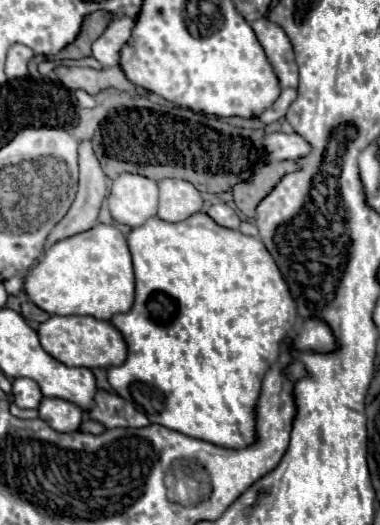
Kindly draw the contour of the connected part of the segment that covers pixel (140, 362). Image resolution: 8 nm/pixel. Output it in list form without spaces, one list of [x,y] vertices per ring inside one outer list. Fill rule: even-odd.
[[[195,213],[181,223],[165,223],[153,217],[145,225],[133,229],[127,235],[127,241],[135,269],[135,303],[129,313],[119,313],[111,319],[111,323],[121,331],[129,347],[127,361],[107,371],[111,387],[129,403],[137,403],[135,407],[143,411],[151,423],[179,431],[187,437],[211,441],[213,445],[223,445],[227,449],[243,449],[243,445],[251,445],[251,441],[255,441],[255,397],[259,397],[259,385],[263,383],[263,373],[267,373],[267,369],[277,361],[283,341],[295,329],[295,323],[299,319],[295,301],[291,297],[291,291],[287,289],[287,281],[283,281],[283,275],[275,265],[275,259],[271,257],[271,253],[267,253],[265,245],[259,239],[243,235],[241,231],[225,229],[205,213]]]

